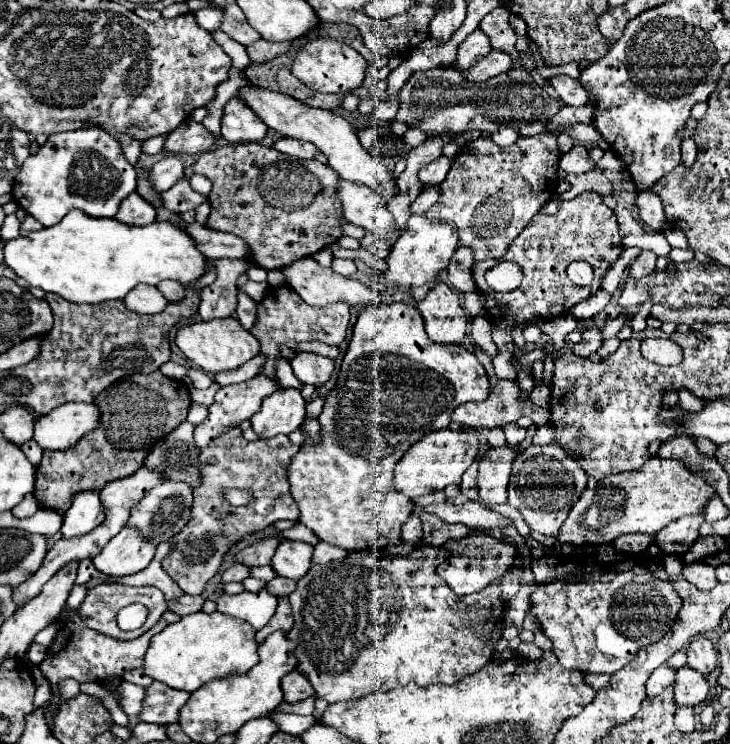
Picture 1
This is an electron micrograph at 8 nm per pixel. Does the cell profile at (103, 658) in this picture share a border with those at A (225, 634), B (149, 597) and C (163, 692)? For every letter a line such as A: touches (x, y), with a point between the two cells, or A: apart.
A: touches (148, 644)
B: touches (112, 636)
C: apart

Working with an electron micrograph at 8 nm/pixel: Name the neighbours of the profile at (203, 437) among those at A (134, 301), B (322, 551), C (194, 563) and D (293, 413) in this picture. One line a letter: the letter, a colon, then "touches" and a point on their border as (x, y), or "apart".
A: apart
B: apart
C: touches (218, 436)
D: touches (261, 403)

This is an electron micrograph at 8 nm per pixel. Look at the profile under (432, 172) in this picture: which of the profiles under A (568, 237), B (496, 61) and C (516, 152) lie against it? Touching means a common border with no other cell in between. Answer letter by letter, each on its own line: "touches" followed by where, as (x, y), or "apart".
A: apart
B: apart
C: touches (446, 174)

